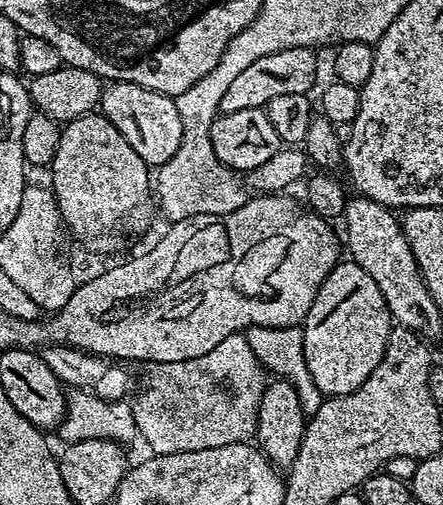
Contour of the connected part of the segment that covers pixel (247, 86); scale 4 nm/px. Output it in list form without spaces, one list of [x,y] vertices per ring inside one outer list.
[[[289,47],[285,51],[273,51],[273,55],[261,55],[261,59],[253,59],[232,85],[225,91],[219,104],[219,113],[232,113],[246,109],[263,109],[269,99],[277,99],[277,95],[310,94],[315,85],[315,76],[319,73],[319,61],[315,58],[316,50],[305,47]]]

